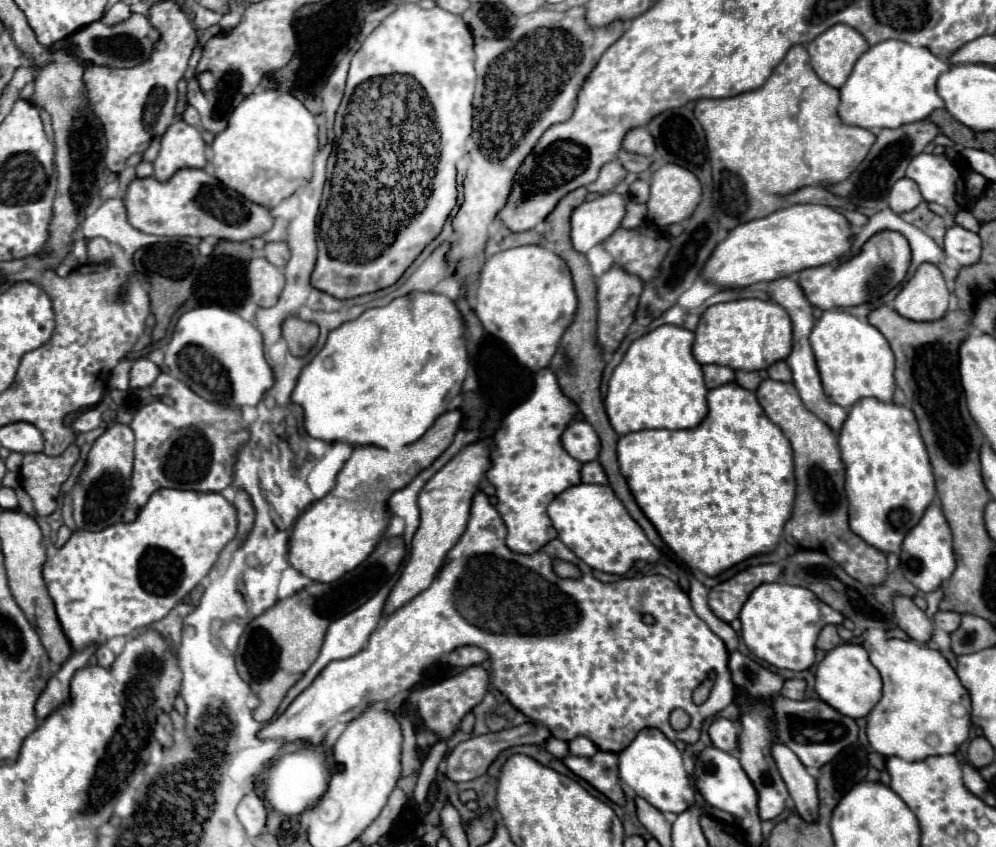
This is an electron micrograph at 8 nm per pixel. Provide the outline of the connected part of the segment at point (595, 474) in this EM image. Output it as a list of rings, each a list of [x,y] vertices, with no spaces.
[[[588,462],[582,466],[582,482],[608,486],[608,478],[606,478],[606,474],[598,462]]]

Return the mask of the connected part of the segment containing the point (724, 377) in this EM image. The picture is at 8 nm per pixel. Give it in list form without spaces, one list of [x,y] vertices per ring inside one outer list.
[[[708,364],[702,366],[704,368],[704,380],[708,388],[716,388],[728,382],[734,382],[734,370],[726,368],[726,366],[718,366],[718,364]]]

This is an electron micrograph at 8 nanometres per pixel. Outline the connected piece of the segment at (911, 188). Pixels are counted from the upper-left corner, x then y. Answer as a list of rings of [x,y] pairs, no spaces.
[[[910,178],[898,180],[898,182],[892,186],[890,194],[888,194],[888,206],[890,206],[896,214],[900,214],[900,212],[910,212],[910,210],[914,210],[920,202],[922,202],[920,190],[918,190],[916,182],[910,180]]]

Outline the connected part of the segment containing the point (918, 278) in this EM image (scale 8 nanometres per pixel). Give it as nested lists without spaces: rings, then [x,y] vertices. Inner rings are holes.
[[[922,264],[894,300],[894,310],[916,322],[940,320],[950,302],[950,290],[936,266]]]

